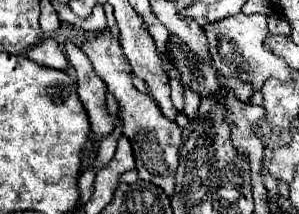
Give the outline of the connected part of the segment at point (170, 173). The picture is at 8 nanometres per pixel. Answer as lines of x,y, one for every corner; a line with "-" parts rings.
108,29
102,33
96,33
88,41
82,43
82,51
88,55
88,59
94,65
96,75
106,83
108,93
114,95
114,99
118,103
118,113
120,113
120,119
124,121
122,135
126,135
132,143
140,179
156,183
158,187
164,189
166,195
172,195
174,175
176,175
176,167
178,167
178,147
182,143
182,129
160,113
156,101
150,95
140,93
132,85
132,77
130,77
132,67
120,47
118,35
114,35

